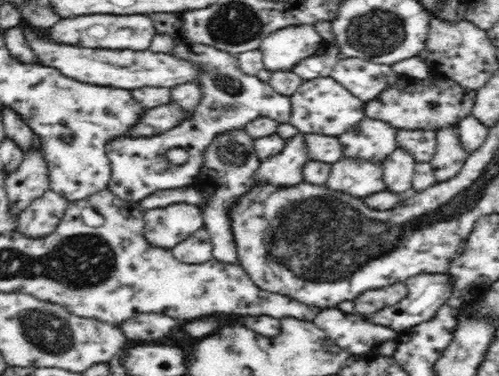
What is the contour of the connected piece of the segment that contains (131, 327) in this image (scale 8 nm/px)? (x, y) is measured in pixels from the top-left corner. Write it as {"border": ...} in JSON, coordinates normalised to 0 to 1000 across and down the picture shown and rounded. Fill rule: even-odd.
{"border":[[[271,835],[255,851],[259,856],[246,856],[242,878],[255,899],[267,904],[323,904],[339,894],[339,883],[355,867],[355,851],[331,835]]]}

